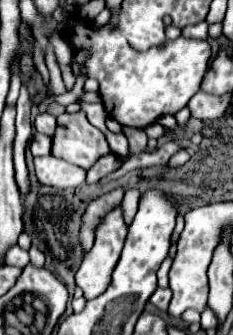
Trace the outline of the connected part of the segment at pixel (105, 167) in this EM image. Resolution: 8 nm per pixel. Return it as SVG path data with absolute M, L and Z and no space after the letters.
M105 155L87 171L87 183L97 183L105 175L117 171L119 167L121 167L121 161L119 161L117 155Z

